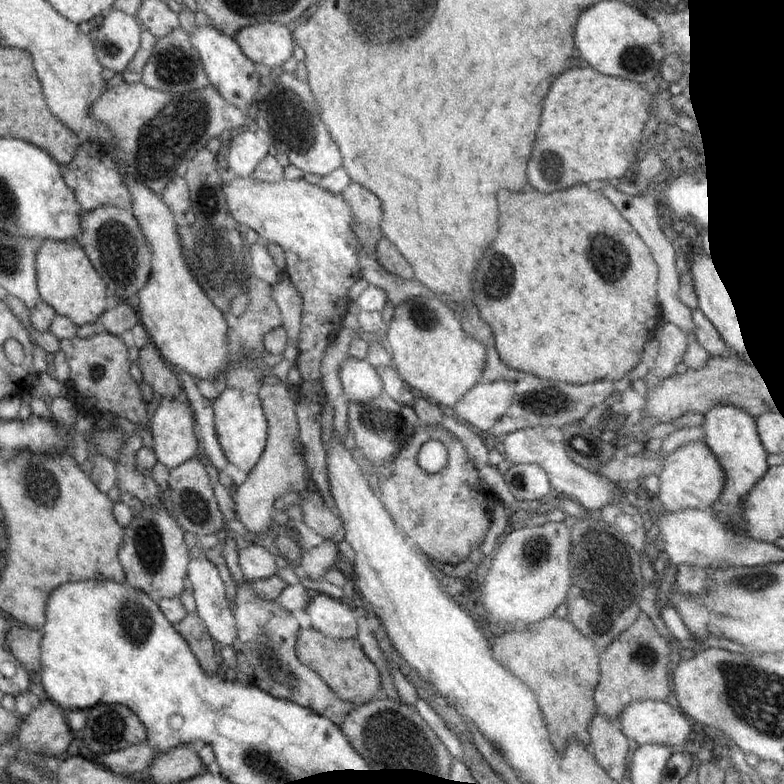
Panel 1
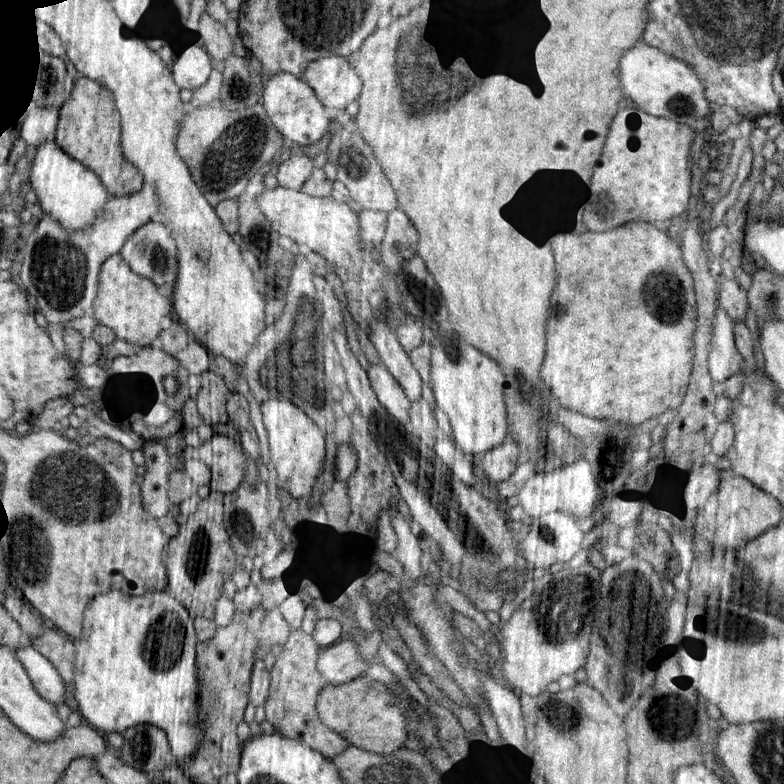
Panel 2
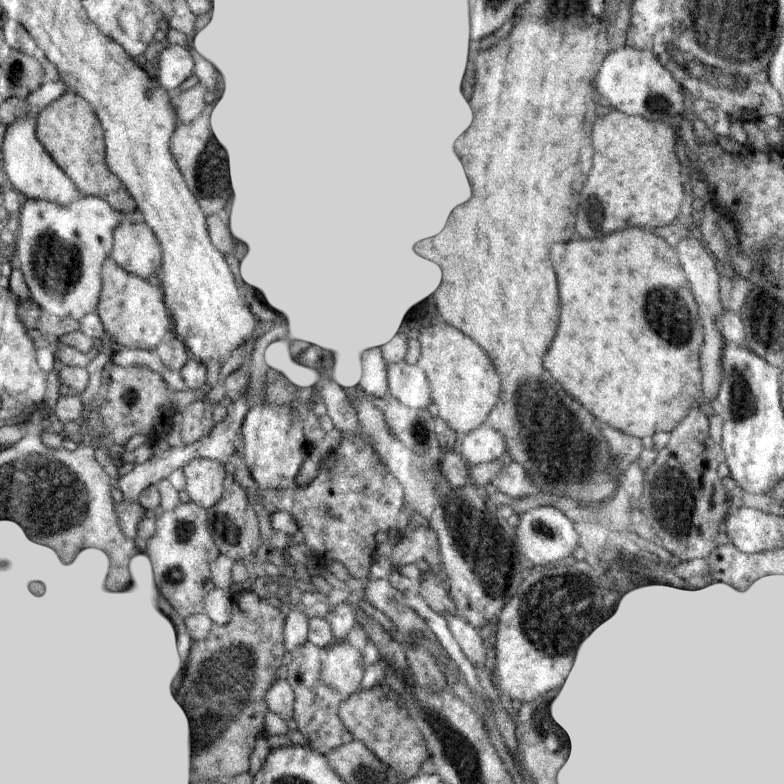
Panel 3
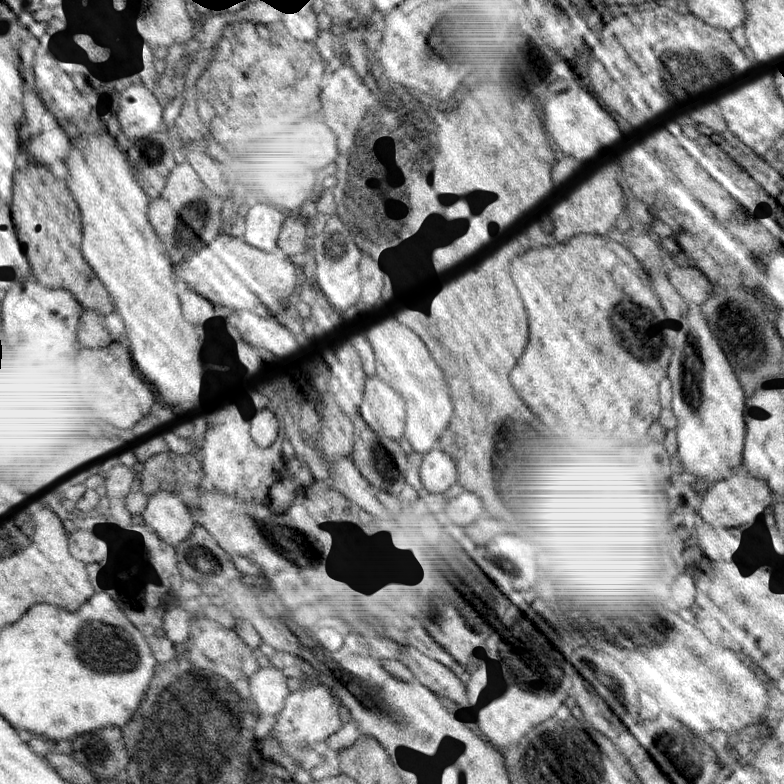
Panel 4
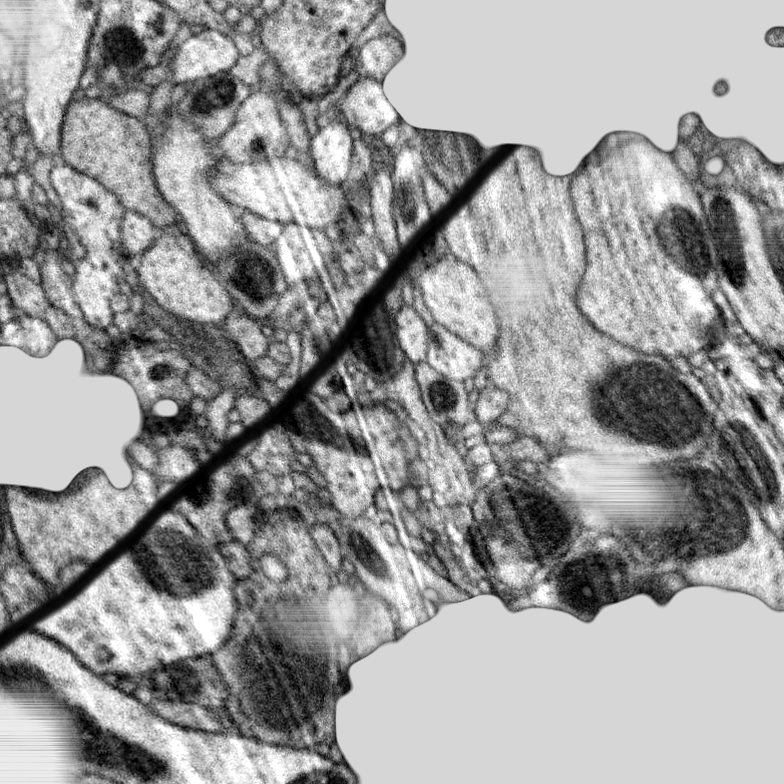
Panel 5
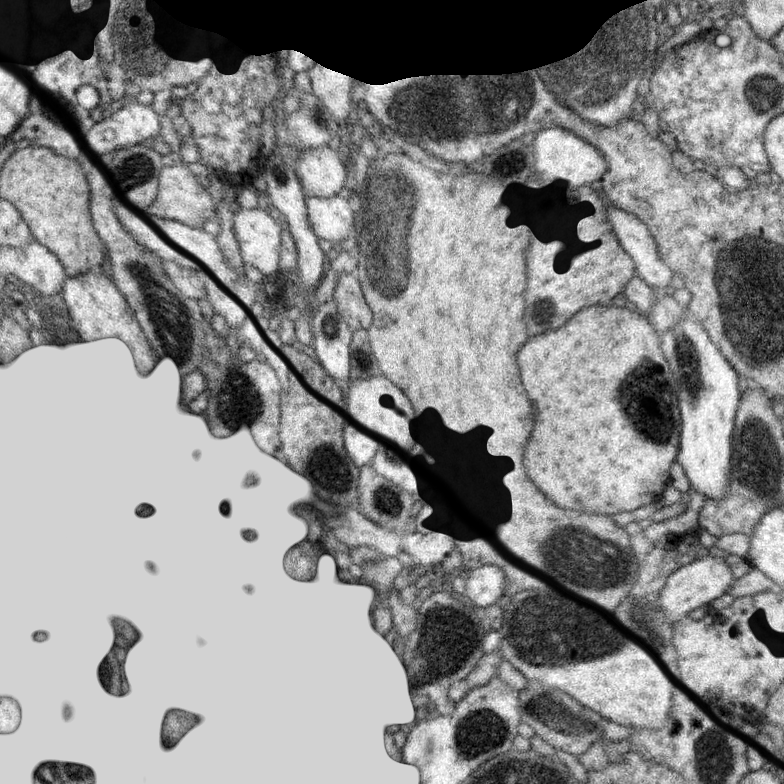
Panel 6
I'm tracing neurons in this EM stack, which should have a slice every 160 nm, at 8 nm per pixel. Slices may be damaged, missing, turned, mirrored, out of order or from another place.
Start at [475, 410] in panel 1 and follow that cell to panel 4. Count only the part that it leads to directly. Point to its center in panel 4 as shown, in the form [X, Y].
[438, 472]

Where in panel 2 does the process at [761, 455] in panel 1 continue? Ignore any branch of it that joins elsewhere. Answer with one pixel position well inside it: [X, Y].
[766, 437]

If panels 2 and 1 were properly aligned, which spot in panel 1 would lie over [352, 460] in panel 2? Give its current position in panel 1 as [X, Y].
[295, 425]

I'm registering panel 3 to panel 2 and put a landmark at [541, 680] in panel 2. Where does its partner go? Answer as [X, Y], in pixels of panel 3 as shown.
[548, 675]

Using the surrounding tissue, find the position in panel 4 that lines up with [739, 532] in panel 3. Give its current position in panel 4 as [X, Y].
[700, 548]

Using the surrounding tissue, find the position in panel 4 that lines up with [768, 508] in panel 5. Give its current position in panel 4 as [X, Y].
[664, 605]

